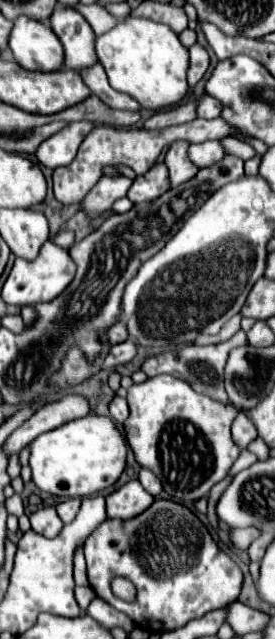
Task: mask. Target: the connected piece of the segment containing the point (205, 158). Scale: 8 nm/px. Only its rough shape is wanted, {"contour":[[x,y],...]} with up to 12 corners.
{"contour":[[219,141],[189,145],[189,159],[201,169],[225,155]]}

